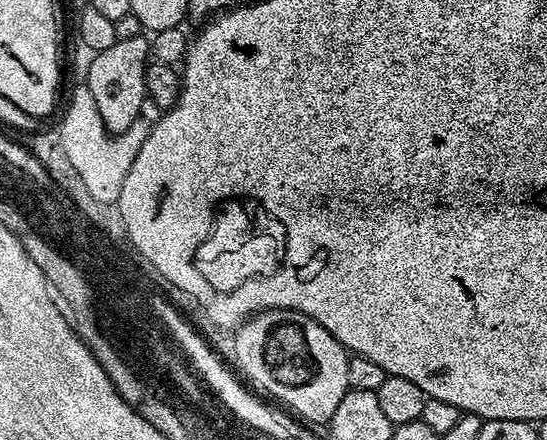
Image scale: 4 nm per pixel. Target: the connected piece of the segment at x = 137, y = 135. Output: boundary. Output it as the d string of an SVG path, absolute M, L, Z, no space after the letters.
M87 86L76 87L64 112L64 121L58 124L62 147L93 198L101 206L108 206L111 200L112 203L119 201L122 182L126 182L126 174L138 150L142 150L142 142L146 142L150 128L147 123L137 122L125 132L108 132L98 114L98 106L94 106L94 94L90 94Z

